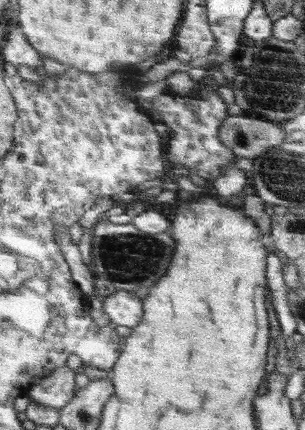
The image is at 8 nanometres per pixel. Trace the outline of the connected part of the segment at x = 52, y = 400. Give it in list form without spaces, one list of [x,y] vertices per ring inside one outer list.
[[[67,366],[58,368],[49,378],[42,379],[38,385],[34,386],[29,398],[45,407],[63,409],[75,399],[79,392],[78,372],[79,370],[75,371]]]

